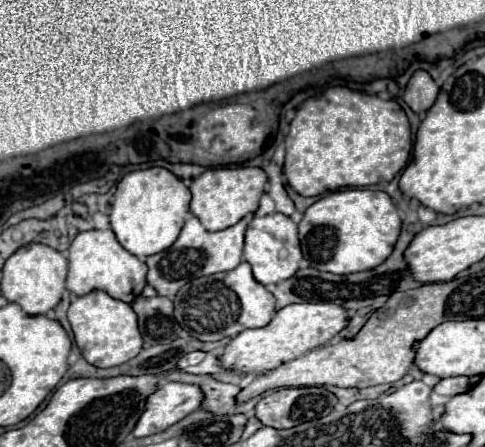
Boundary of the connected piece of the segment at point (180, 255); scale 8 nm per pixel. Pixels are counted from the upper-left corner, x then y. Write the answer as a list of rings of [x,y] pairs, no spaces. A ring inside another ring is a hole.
[[[247,215],[245,219],[241,219],[237,225],[225,229],[225,231],[205,231],[203,225],[199,223],[197,217],[187,219],[187,223],[181,229],[179,239],[167,249],[161,251],[157,255],[147,257],[147,283],[151,287],[155,287],[157,295],[161,297],[169,297],[173,299],[177,295],[177,291],[195,277],[207,277],[213,273],[223,273],[223,271],[231,271],[235,269],[241,261],[243,261],[243,243],[245,243],[245,229],[251,223],[251,215]]]

